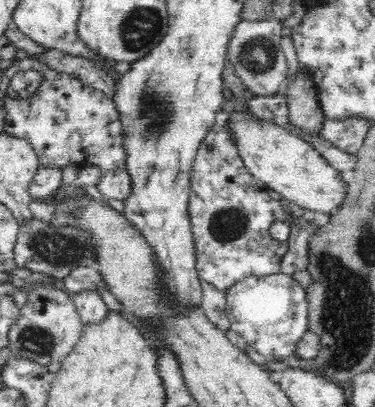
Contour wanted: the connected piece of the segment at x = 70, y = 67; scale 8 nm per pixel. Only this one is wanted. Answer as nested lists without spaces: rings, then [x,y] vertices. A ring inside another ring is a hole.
[[[54,48],[46,50],[42,56],[35,58],[58,72],[68,73],[80,79],[84,84],[105,92],[109,97],[116,92],[115,78],[92,59],[66,54]]]

